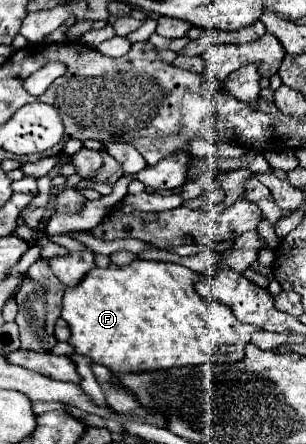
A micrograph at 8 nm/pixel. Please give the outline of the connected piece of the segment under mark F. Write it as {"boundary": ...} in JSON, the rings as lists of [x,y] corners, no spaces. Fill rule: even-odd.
{"boundary":[[[135,260],[129,266],[95,266],[77,286],[65,290],[61,318],[69,322],[71,328],[69,344],[75,346],[77,354],[89,356],[93,362],[121,374],[239,362],[245,356],[245,344],[249,344],[251,334],[259,328],[253,324],[237,322],[231,308],[219,300],[203,298],[197,292],[199,280],[201,274],[173,262]]]}

